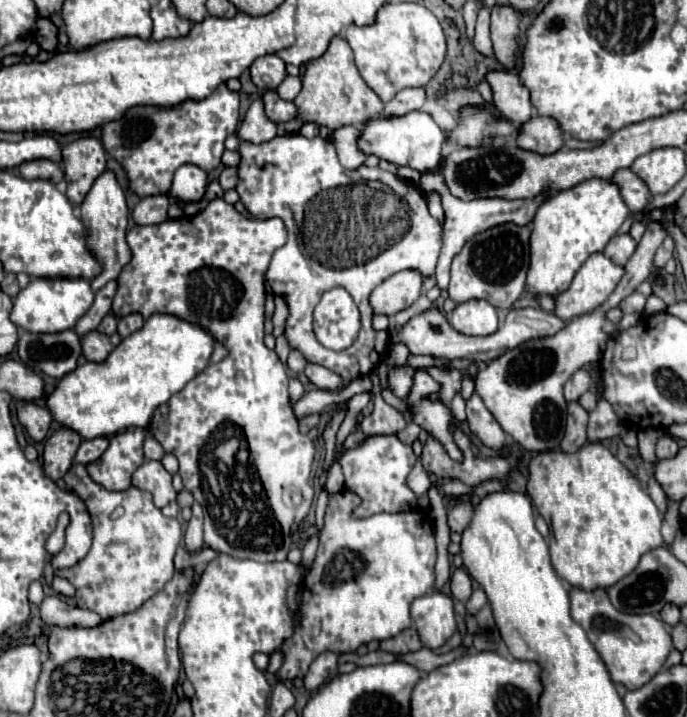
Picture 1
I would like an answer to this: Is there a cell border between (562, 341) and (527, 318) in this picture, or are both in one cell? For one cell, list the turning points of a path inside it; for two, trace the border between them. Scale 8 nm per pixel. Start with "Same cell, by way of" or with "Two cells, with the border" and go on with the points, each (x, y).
Two cells, with the border (485, 365), (496, 360), (499, 356), (503, 356), (505, 352), (518, 348), (526, 341), (555, 336), (557, 332), (566, 328), (569, 321)

